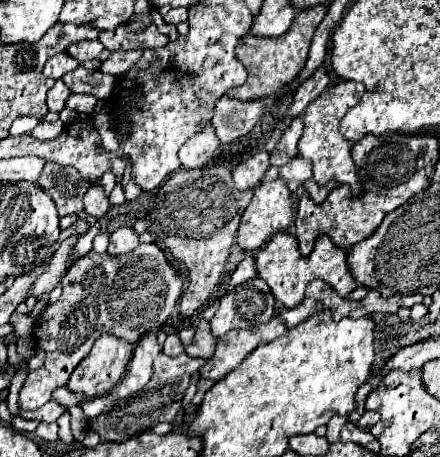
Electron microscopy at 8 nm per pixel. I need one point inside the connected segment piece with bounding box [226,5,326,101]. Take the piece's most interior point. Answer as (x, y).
(272, 62)

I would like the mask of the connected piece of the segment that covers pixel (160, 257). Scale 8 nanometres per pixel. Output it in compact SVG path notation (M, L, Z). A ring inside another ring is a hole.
M148 243L120 257L86 253L80 261L72 263L62 279L62 287L62 297L48 305L34 329L38 345L46 351L46 363L38 371L28 373L20 389L18 403L24 409L38 409L50 401L52 391L66 385L72 369L88 355L92 343L102 333L112 333L124 341L136 343L142 335L160 327L180 299L184 275L174 269L156 243Z

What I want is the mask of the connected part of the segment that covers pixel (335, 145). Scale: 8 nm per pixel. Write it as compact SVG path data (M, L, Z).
M340 81L336 85L326 87L324 95L314 99L304 111L304 133L298 143L298 153L312 161L314 181L318 185L326 185L328 181L336 181L336 183L346 183L354 189L360 189L356 165L350 157L352 143L338 131L338 123L346 115L346 111L362 99L362 93L364 93L364 85L354 83L354 81Z

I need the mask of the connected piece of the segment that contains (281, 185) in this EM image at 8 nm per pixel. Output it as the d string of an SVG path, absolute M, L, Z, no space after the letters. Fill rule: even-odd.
M278 177L276 181L260 183L254 189L254 197L242 215L242 223L236 233L238 245L246 251L260 251L268 243L268 239L272 239L272 235L276 235L278 231L286 231L290 227L292 215L294 215L294 207L290 199L290 189L286 187L284 179Z

